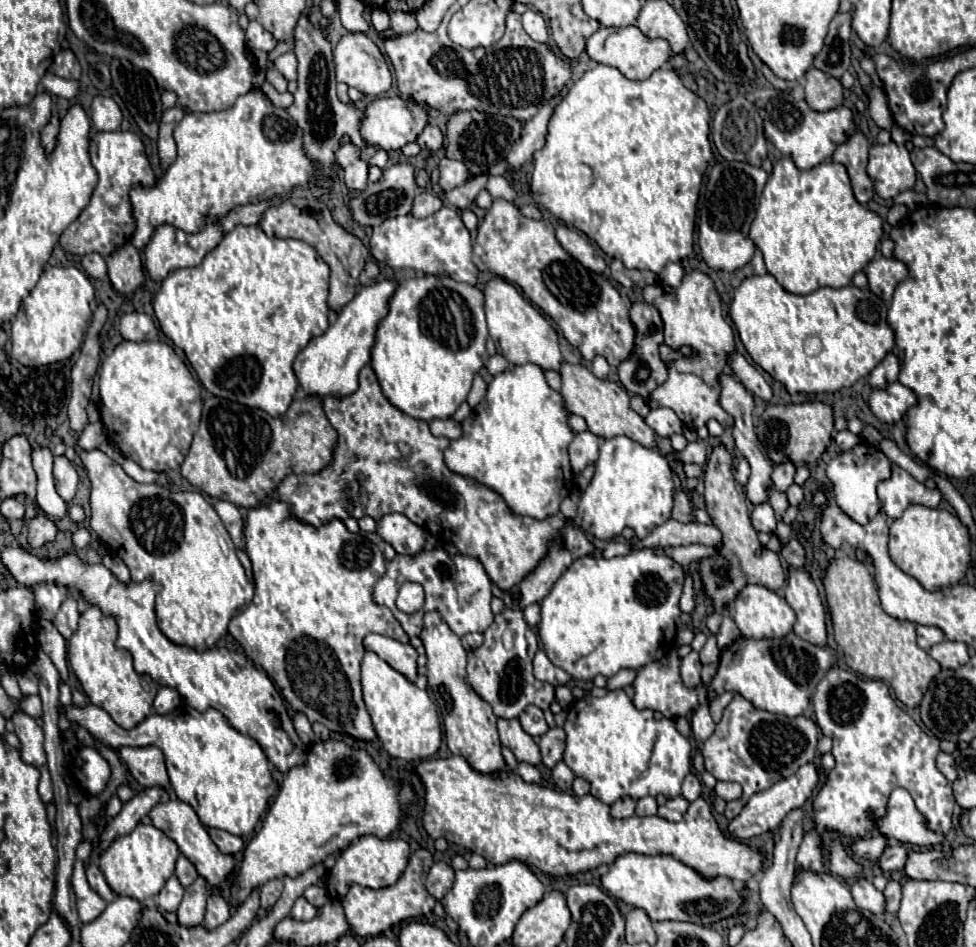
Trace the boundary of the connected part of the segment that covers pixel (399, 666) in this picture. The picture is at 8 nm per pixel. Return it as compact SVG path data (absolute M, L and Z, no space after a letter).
M367 635L363 639L363 647L365 651L375 651L409 681L417 679L417 651L409 643L399 643L397 639L385 635Z

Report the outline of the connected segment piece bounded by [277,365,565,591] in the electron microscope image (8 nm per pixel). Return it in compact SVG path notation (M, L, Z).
M365 365L359 373L359 389L347 397L325 397L325 415L333 429L337 431L337 445L333 449L333 461L311 475L287 475L281 485L277 487L277 495L287 501L293 509L293 515L299 517L305 523L311 523L315 527L331 521L333 517L339 519L361 519L365 515L379 521L381 517L389 513L403 513L413 523L423 527L427 533L431 533L439 541L453 541L453 545L459 549L461 555L475 557L483 563L489 579L497 583L501 591L509 591L513 585L521 583L535 567L541 563L541 559L549 551L549 543L557 537L557 533L563 529L565 519L561 515L551 515L543 521L537 521L533 517L521 517L515 515L503 497L499 497L495 491L487 489L485 485L479 485L473 479L467 479L463 475L457 475L447 469L443 461L443 451L449 445L447 437L435 437L429 431L427 421L419 421L413 417L407 417L399 409L395 409L381 393L377 377L369 365Z

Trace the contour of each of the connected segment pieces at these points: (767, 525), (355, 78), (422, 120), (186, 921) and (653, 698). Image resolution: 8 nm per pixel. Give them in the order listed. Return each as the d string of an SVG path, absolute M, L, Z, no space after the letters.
M763 503L763 505L755 505L753 507L753 513L751 513L751 523L757 531L765 531L765 533L775 533L775 527L777 527L777 519L773 515L773 509L769 503Z
M349 33L345 37L341 37L341 41L337 43L335 51L335 71L337 71L337 81L347 83L349 87L359 89L363 95L383 95L385 91L391 89L391 71L387 67L385 57L381 55L379 47L365 37L365 33Z
M377 97L365 107L361 119L361 137L367 145L381 147L385 151L401 149L403 145L415 141L415 137L423 131L423 125L427 125L427 121L429 117L423 111L423 107L413 101L403 101L401 97Z
M199 877L193 885L185 889L185 897L177 909L179 925L183 927L199 927L205 917L205 901L209 895L209 887L205 885L205 879Z
M676 647L660 660L645 665L643 669L639 669L635 681L631 683L631 689L633 689L631 701L633 701L633 705L637 709L659 711L659 713L663 713L669 719L685 717L695 707L699 707L699 705L703 705L707 701L707 689L703 685L701 687L695 687L695 689L689 689L689 687L683 685L680 676L680 658Z

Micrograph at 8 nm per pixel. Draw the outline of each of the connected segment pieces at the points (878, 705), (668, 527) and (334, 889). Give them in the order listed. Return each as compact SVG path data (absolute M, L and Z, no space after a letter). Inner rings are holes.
M833 667L817 683L811 697L815 721L823 735L833 739L831 755L835 757L835 769L829 771L825 785L813 799L813 823L815 827L805 833L803 843L797 853L797 867L823 871L823 833L825 831L849 831L849 837L865 837L875 831L875 821L885 815L885 807L891 791L899 785L913 793L917 811L925 817L927 827L937 833L947 833L951 829L951 819L955 813L955 799L951 791L951 781L937 771L935 757L939 753L939 739L923 733L919 725L891 699L889 687L877 679L865 679L857 673Z
M675 519L665 521L659 525L647 539L633 543L635 549L644 547L677 547L677 545L691 545L691 543L703 543L711 547L721 547L721 533L713 525L701 525L701 523L679 523Z
M365 835L359 837L359 841L353 841L339 857L333 869L329 871L327 877L327 889L331 897L343 899L347 889L357 883L361 887L369 889L383 889L389 885L395 885L401 873L405 871L409 861L409 845L403 839L379 839L375 835Z

